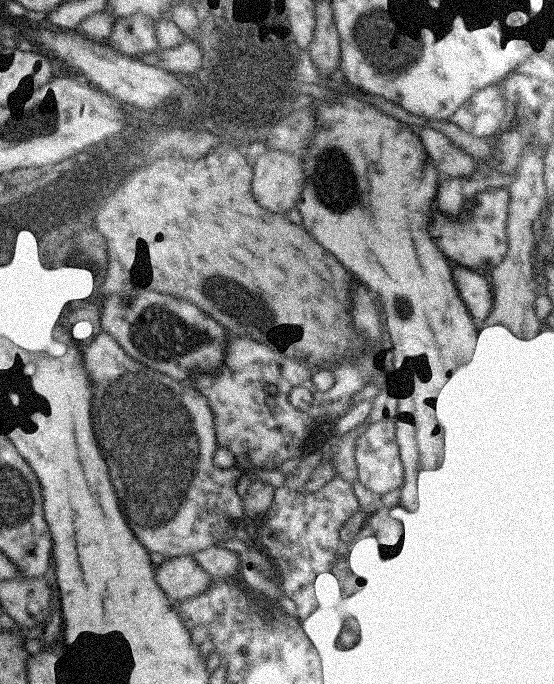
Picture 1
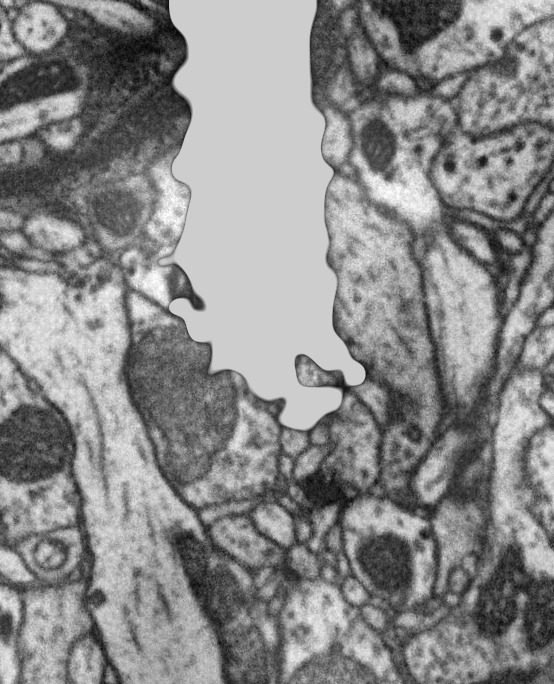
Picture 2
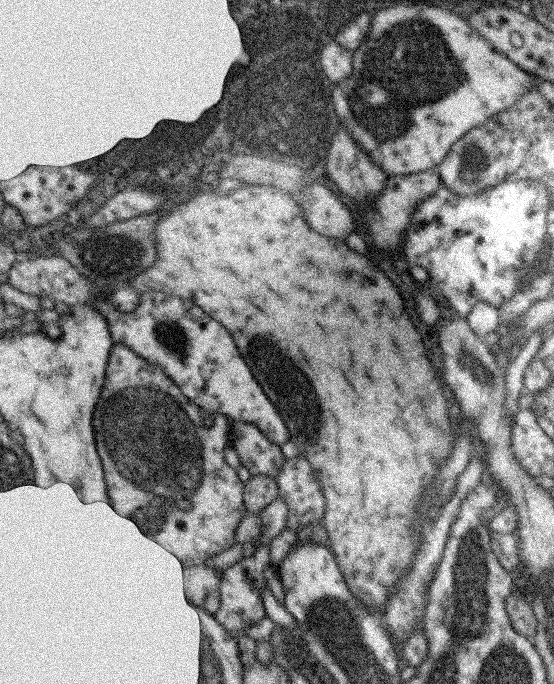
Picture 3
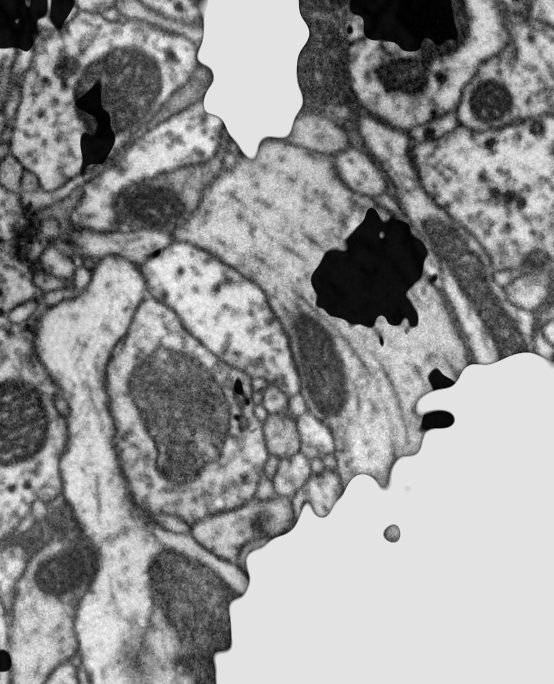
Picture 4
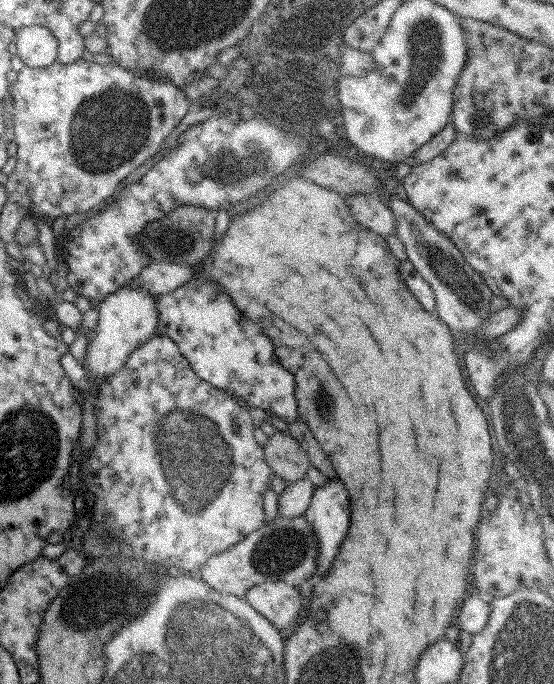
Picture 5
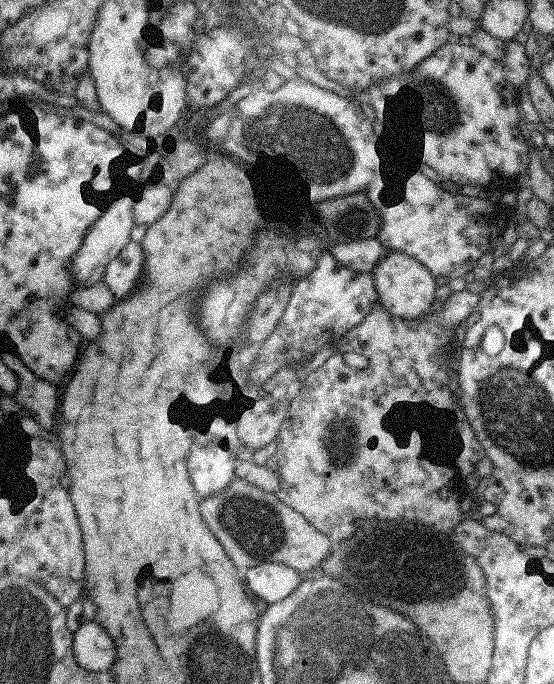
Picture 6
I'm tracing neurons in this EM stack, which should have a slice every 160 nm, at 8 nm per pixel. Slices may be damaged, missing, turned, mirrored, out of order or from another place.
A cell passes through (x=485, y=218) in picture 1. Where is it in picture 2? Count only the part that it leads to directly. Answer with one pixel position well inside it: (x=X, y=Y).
(x=495, y=174)

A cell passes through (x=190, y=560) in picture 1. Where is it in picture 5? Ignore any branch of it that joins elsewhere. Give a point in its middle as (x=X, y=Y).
(x=286, y=550)

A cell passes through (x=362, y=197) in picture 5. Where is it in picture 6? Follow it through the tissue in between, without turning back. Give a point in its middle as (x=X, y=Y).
(x=151, y=204)

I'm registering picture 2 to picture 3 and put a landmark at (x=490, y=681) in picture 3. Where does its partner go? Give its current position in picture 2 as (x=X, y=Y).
(x=546, y=603)

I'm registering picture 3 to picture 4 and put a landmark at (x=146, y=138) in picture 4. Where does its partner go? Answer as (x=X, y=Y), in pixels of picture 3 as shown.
(x=131, y=187)

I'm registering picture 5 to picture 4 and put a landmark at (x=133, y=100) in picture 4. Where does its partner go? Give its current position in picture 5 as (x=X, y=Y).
(x=122, y=138)

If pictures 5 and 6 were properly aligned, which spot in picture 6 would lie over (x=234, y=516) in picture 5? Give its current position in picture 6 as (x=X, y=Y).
(x=311, y=493)

